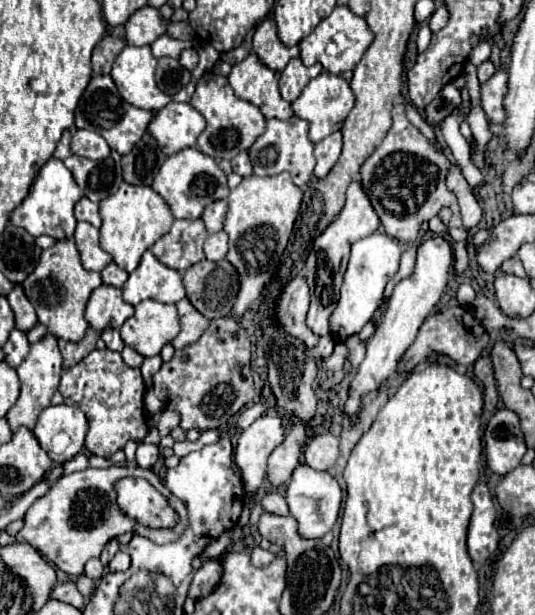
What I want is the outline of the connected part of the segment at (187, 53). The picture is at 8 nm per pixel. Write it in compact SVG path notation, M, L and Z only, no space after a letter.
M184 49L182 53L180 53L180 59L178 59L186 69L194 69L196 65L198 65L198 53L196 53L196 49Z

